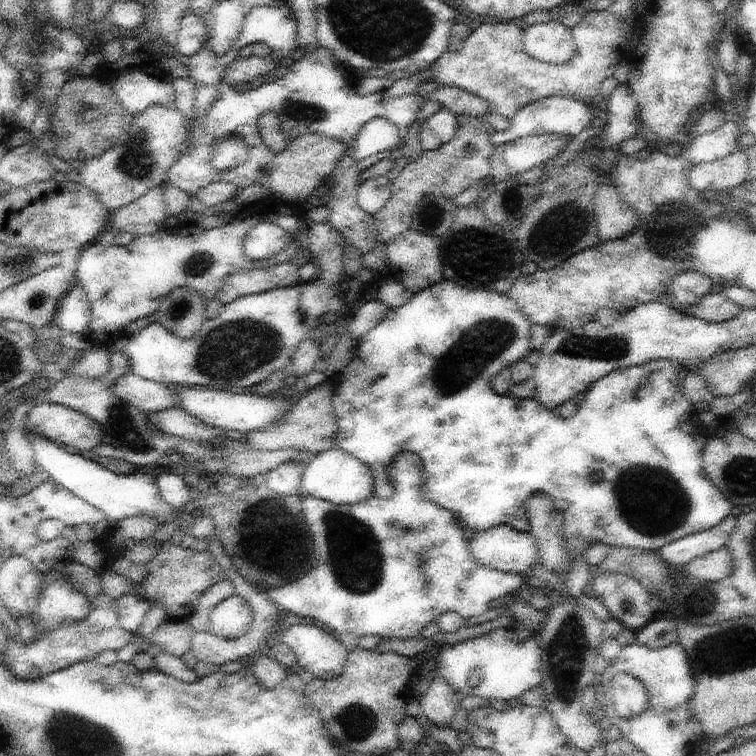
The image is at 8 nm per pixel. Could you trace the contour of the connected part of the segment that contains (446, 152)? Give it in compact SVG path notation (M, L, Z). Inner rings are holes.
M460 114L457 116L458 132L447 144L437 150L424 151L417 160L409 160L407 166L393 181L390 201L373 216L373 228L377 236L388 243L410 228L414 206L426 196L435 195L454 200L463 191L474 187L491 174L490 157L495 152L492 138L495 129L484 118Z

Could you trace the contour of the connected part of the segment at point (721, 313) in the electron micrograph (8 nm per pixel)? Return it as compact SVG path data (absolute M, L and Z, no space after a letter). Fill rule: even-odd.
M710 292L697 304L688 307L681 306L678 310L708 323L720 323L739 316L743 309L732 300L726 299L723 292L718 294Z

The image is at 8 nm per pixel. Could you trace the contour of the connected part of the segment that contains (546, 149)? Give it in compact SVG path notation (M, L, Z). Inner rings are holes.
M556 134L533 135L515 139L504 146L503 162L508 166L509 175L515 177L521 172L537 166L544 166L548 160L566 150L570 136Z

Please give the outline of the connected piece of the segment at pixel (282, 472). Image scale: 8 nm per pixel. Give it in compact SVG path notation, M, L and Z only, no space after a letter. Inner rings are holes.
M306 458L299 462L290 462L272 470L268 474L266 485L282 497L301 495L301 481L309 460L310 458Z

